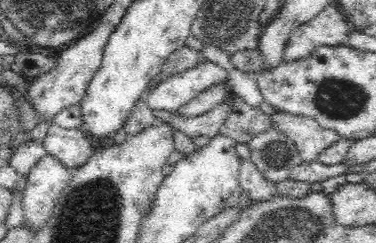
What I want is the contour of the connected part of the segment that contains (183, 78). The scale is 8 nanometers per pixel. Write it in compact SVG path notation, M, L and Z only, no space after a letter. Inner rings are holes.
M202 59L198 65L162 80L144 98L152 110L174 112L205 89L226 81L227 77L228 72L222 66Z

